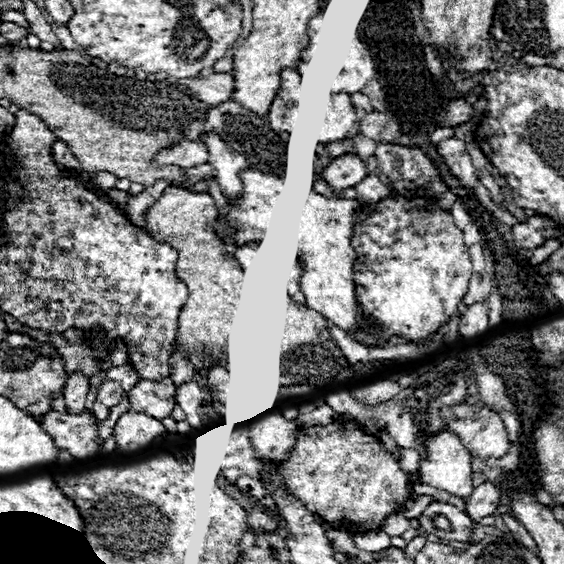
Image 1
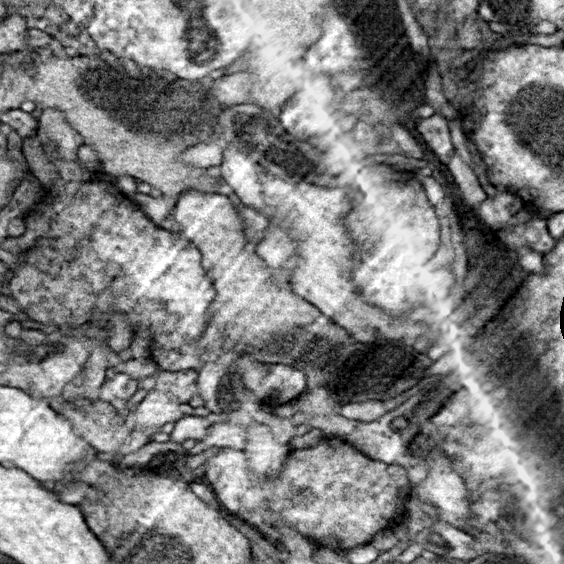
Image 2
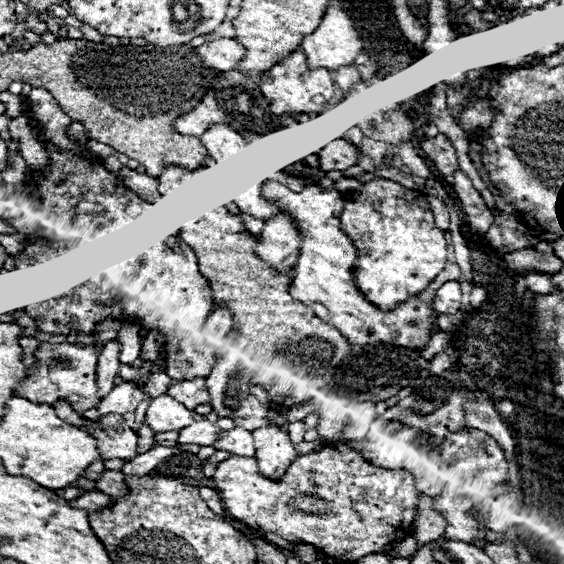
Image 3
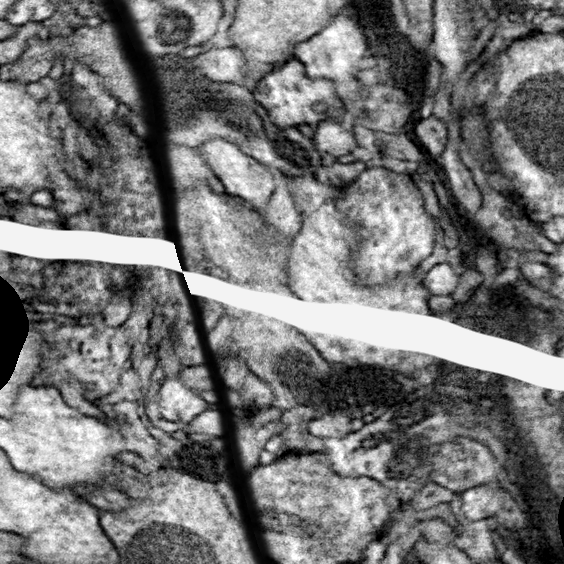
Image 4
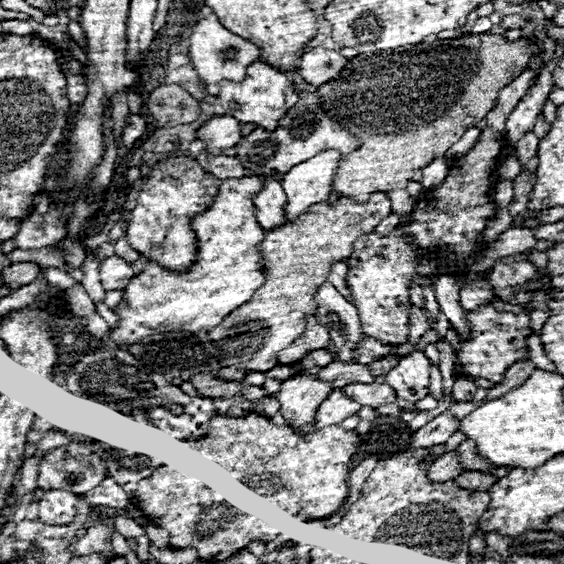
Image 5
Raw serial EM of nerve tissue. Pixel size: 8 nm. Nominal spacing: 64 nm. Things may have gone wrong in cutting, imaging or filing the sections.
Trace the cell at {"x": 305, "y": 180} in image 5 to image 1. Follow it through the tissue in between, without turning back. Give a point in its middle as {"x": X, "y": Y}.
{"x": 229, "y": 165}

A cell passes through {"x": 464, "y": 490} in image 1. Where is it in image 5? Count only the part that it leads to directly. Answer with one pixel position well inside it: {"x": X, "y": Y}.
{"x": 97, "y": 540}

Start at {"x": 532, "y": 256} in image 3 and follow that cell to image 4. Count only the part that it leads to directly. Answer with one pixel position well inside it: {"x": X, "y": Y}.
{"x": 548, "y": 246}

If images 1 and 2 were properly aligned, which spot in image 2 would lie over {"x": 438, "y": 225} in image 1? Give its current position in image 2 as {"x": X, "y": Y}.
{"x": 411, "y": 199}

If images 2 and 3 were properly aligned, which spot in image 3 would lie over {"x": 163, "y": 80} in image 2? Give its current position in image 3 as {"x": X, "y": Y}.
{"x": 146, "y": 53}

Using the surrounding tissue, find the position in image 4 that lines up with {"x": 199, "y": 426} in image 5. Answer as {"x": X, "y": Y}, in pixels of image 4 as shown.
{"x": 345, "y": 463}

